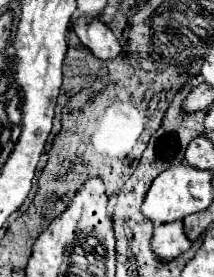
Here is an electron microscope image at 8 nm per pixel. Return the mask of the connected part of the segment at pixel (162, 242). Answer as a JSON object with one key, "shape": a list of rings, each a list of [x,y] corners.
{"shape":[[[172,221],[168,225],[156,225],[154,227],[154,237],[152,237],[152,249],[156,255],[164,261],[170,261],[178,257],[180,253],[188,251],[192,241],[188,241],[184,233],[184,223],[182,221]]]}

